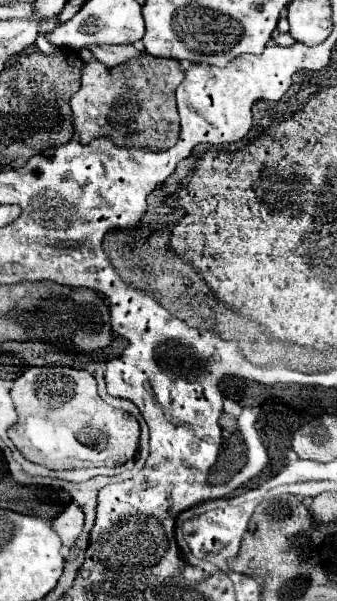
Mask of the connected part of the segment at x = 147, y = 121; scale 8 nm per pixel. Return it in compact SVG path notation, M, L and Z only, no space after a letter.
M141 52L139 58L133 58L127 64L119 64L113 68L107 68L99 62L87 62L83 66L83 78L79 92L71 98L71 110L73 110L73 126L75 134L81 142L95 140L99 136L111 136L117 144L127 146L151 146L153 150L159 148L171 148L179 138L179 114L175 106L175 88L183 82L185 72L181 70L181 64L171 58L155 58L147 52Z

